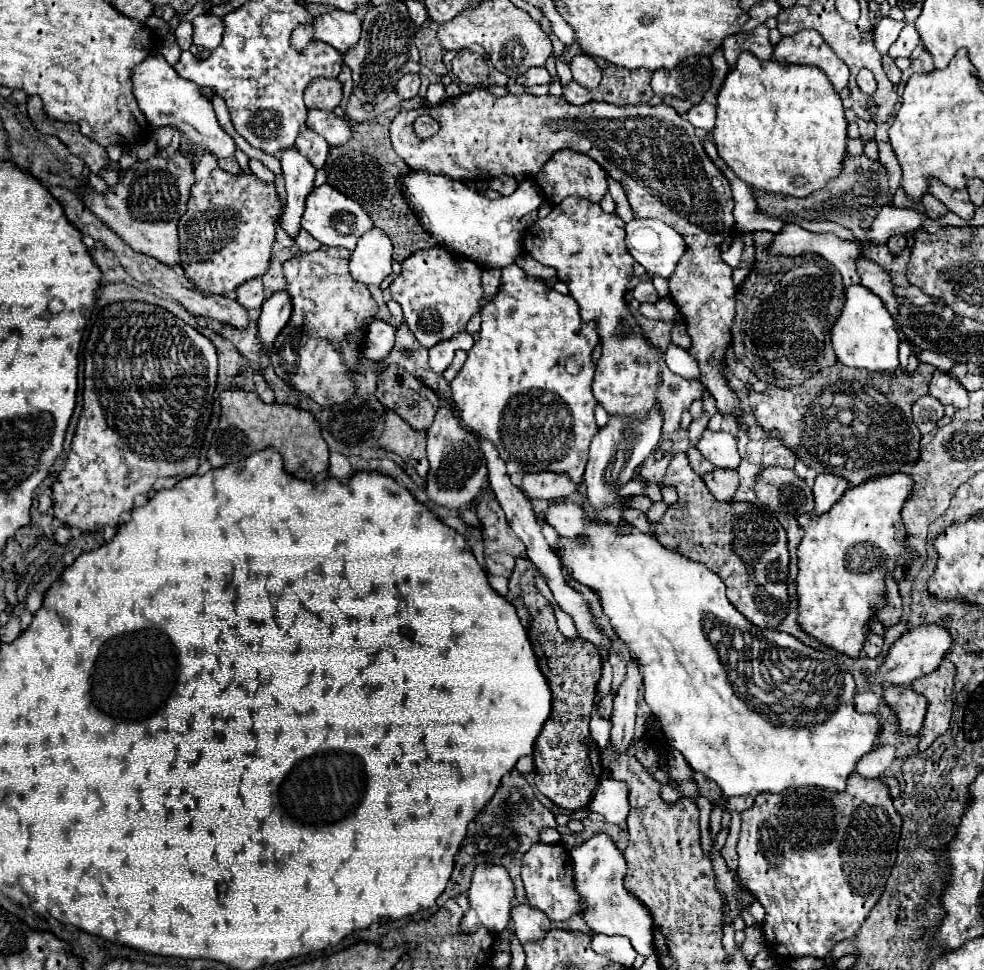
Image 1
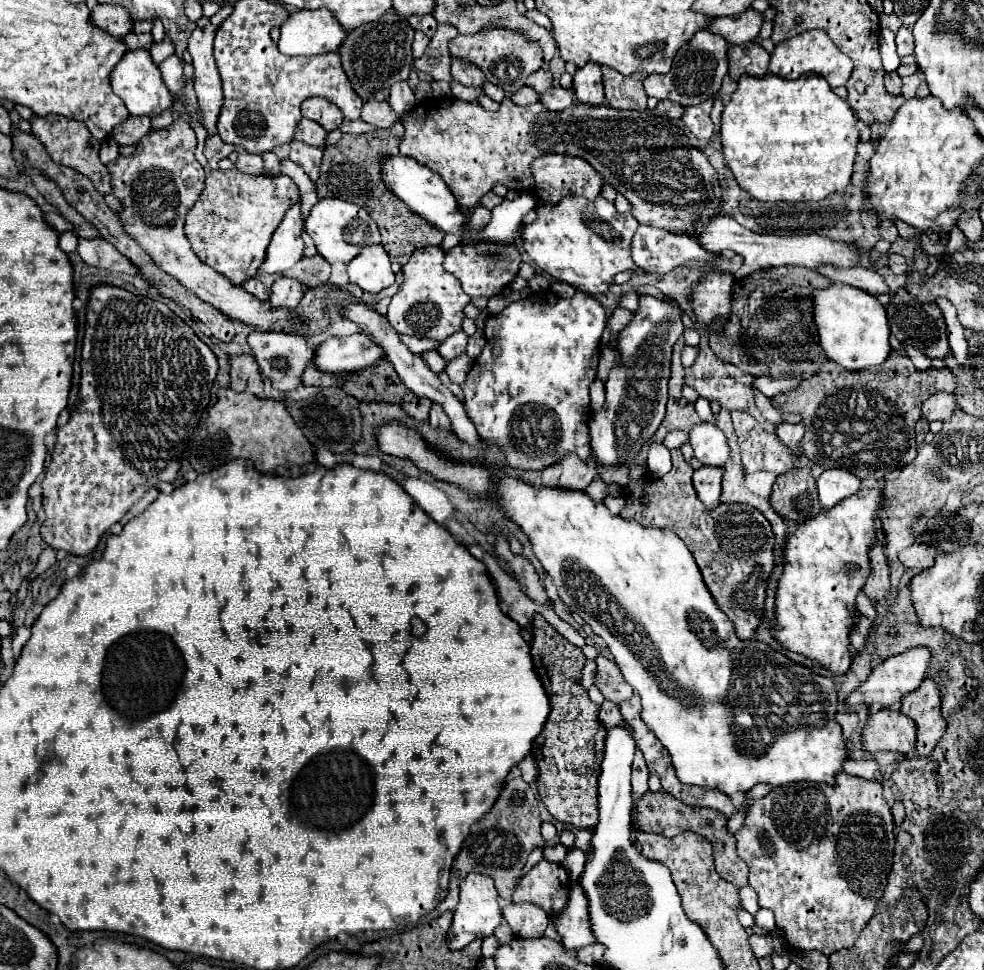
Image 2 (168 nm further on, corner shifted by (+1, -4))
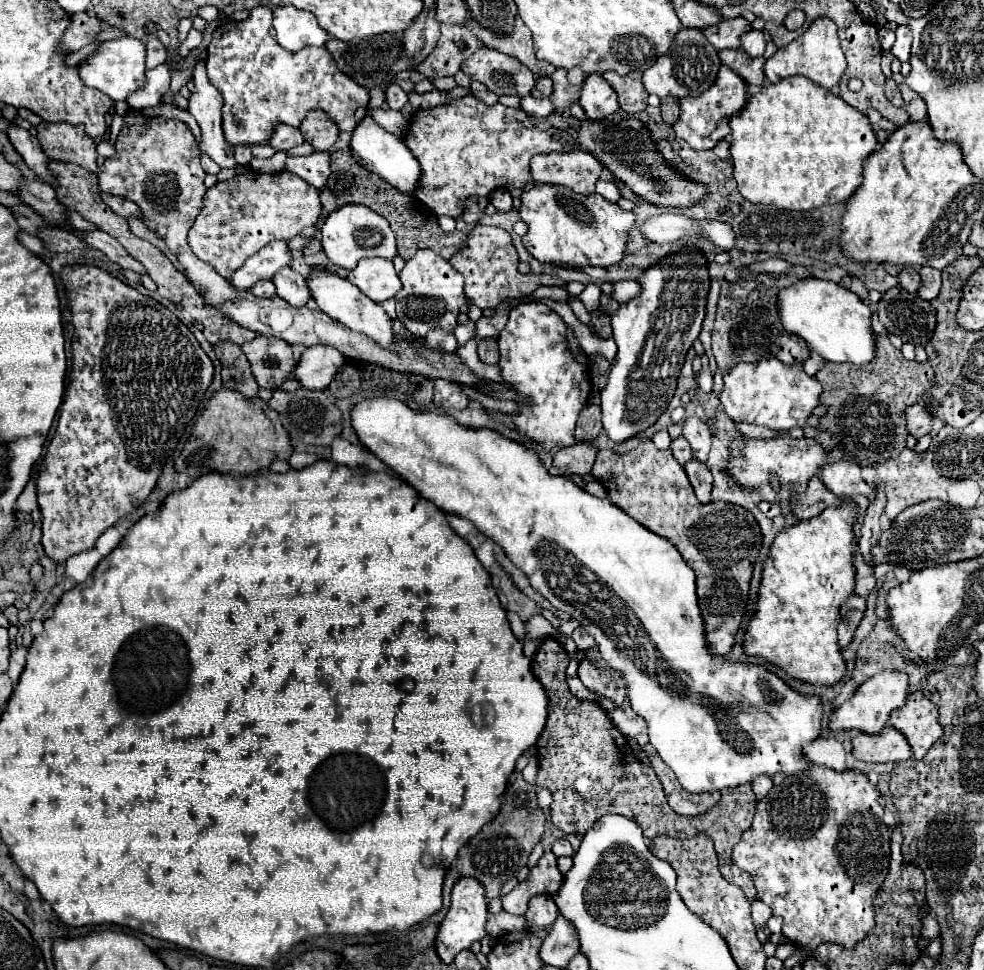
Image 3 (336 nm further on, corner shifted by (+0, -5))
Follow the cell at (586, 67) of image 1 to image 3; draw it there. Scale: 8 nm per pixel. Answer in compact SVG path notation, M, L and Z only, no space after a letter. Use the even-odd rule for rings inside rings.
M589 75L585 79L579 103L589 119L605 119L619 109L617 93L601 75Z

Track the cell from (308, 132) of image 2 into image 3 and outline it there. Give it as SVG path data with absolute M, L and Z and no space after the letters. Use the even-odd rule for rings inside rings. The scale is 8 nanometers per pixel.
M279 123L275 129L273 129L273 135L269 139L269 145L275 149L275 151L287 151L291 147L297 147L303 143L303 137L301 137L301 131L299 129L293 129L285 123Z

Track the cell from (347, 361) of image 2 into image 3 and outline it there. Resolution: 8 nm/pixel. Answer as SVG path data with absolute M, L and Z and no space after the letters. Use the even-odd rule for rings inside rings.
M323 345L307 347L301 353L301 359L293 369L293 377L299 381L299 385L303 389L321 391L333 381L335 373L345 363L347 363L347 359L341 357L341 353L337 353L337 349L329 349Z

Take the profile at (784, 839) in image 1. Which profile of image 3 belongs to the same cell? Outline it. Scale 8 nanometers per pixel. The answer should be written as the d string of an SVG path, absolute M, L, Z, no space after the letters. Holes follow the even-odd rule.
M811 765L811 769L801 771L797 775L787 775L779 787L773 787L773 791L757 803L757 813L753 817L753 825L743 833L741 841L733 847L733 863L737 863L743 871L751 873L755 881L757 895L763 903L767 903L773 911L773 915L783 917L783 935L793 941L795 945L817 949L821 943L839 943L839 945L857 945L869 929L873 929L873 895L881 887L881 881L885 879L885 873L889 871L889 833L887 825L883 823L883 807L879 805L879 791L877 787L867 779L867 775L859 771L833 771L821 765Z

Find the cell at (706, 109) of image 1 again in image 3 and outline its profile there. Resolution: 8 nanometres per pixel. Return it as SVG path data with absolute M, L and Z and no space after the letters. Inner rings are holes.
M721 65L715 83L703 91L697 97L681 97L679 99L679 121L673 125L675 135L679 139L685 139L693 149L713 149L721 139L725 139L731 133L729 119L737 115L749 101L747 95L747 83L727 65Z

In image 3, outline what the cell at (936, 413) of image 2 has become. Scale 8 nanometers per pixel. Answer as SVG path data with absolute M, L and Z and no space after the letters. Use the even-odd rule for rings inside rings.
M911 405L909 409L905 409L905 419L907 419L907 431L915 439L921 439L931 431L933 417L929 417L929 413L925 413L925 407L921 405Z

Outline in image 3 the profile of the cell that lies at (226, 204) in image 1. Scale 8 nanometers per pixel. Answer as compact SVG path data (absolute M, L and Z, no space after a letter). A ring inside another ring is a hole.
M257 171L235 175L233 179L207 189L203 209L189 229L189 245L201 261L209 263L221 277L229 279L245 259L275 239L289 241L297 235L311 239L317 233L315 225L321 211L323 205L319 201L319 189L289 171L275 175Z

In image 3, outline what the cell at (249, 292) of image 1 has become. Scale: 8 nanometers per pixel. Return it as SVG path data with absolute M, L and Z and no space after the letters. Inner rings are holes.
M257 281L257 285L253 285L251 293L257 297L273 297L275 285L273 285L273 281Z

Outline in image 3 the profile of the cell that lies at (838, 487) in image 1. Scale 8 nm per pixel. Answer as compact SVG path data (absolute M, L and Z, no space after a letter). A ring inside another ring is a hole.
M841 459L837 463L825 465L825 469L821 471L821 481L825 481L825 485L833 489L833 493L845 499L857 493L863 493L867 497L873 493L873 489L861 477L861 465L853 459Z

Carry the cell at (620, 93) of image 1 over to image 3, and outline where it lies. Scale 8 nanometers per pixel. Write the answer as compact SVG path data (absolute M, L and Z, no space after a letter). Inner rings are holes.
M609 71L603 77L617 91L619 105L621 105L623 111L627 111L629 115L635 115L635 113L639 113L639 111L643 111L647 107L649 93L645 91L645 87L641 83L641 73L639 71L633 71L629 75L625 75L625 77Z

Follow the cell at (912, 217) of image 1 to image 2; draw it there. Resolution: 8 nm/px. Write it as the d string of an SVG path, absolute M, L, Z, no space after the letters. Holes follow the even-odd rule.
M720 214L716 220L710 220L708 226L696 224L694 232L700 236L700 246L704 246L710 252L720 254L724 248L740 254L744 258L742 268L738 270L738 278L746 278L752 272L764 270L764 268L778 268L778 266L806 266L806 268L818 268L818 266L834 266L834 268L854 268L860 262L862 250L856 242L838 242L828 236L818 234L758 234L744 226L740 226L730 216Z

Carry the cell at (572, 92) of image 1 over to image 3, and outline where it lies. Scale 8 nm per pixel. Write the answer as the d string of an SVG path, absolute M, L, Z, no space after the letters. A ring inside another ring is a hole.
M527 95L527 97L521 97L521 111L525 111L527 115L531 115L531 117L547 117L551 111L553 111L553 103L551 103L551 99L535 99L535 97L531 97L531 95Z

